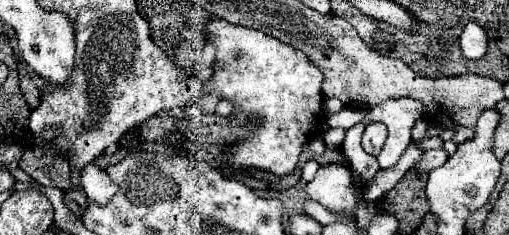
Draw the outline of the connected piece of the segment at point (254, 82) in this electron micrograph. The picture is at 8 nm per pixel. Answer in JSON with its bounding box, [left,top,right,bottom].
[208,20,322,176]

